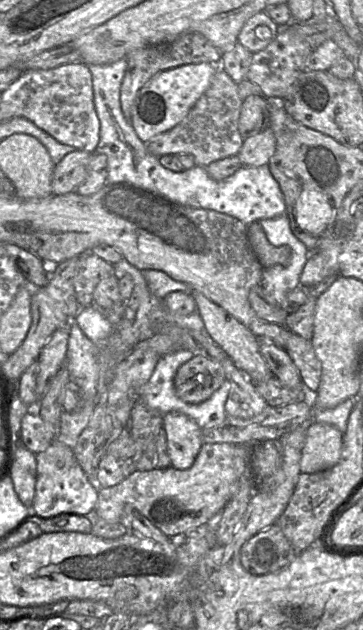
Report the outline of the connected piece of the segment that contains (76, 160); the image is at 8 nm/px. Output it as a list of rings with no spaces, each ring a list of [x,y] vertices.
[[[75,150],[55,164],[51,189],[53,194],[63,195],[75,191],[87,176],[92,153]]]

